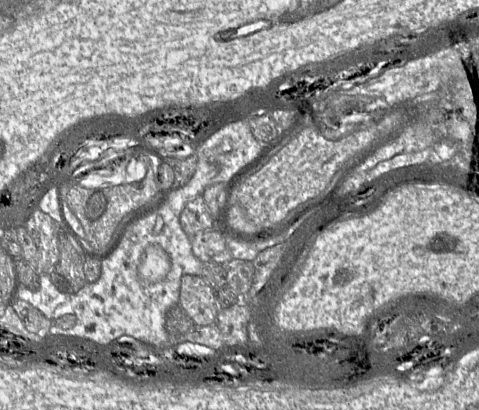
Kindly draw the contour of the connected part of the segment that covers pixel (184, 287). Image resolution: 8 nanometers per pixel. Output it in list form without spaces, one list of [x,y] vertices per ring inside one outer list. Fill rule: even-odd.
[[[198,275],[182,276],[179,305],[198,326],[213,324],[218,314],[215,290]]]

